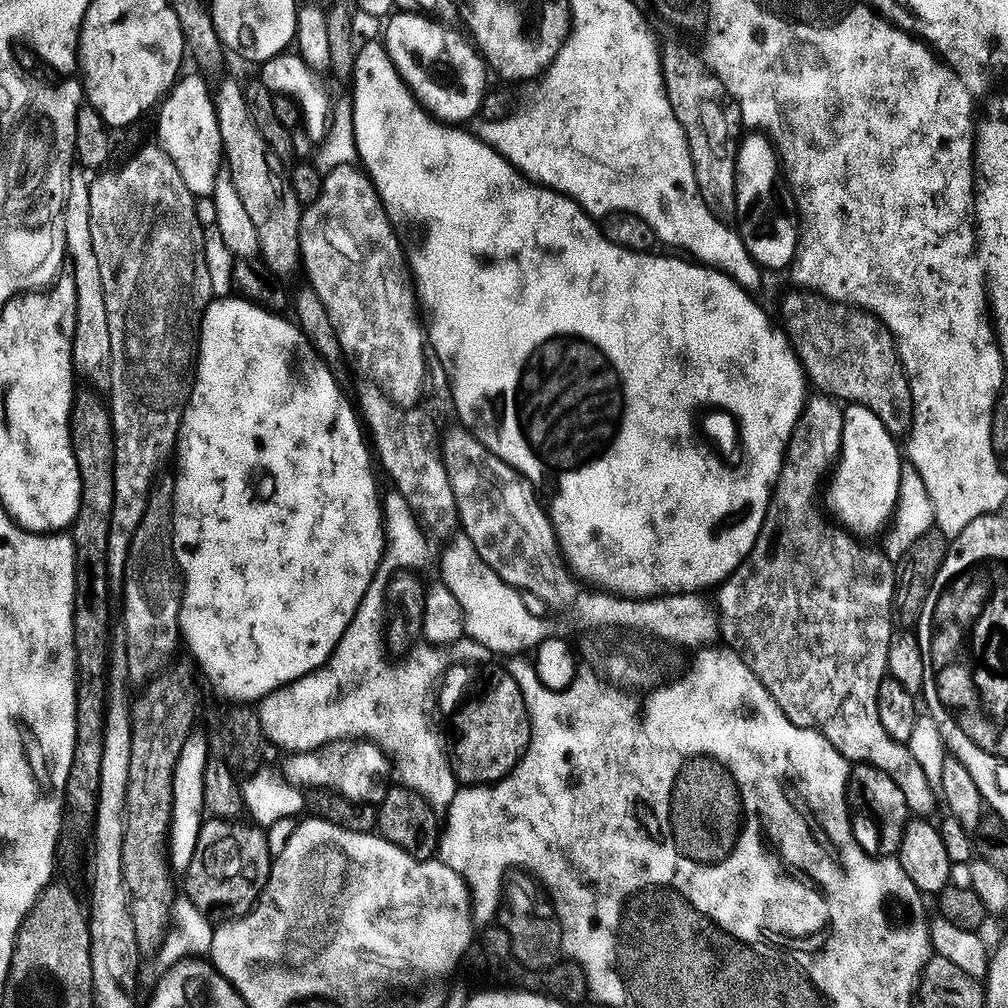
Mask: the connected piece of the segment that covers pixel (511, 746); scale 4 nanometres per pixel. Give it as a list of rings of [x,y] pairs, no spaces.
[[[508,676],[500,680],[481,700],[473,704],[465,703],[455,717],[456,732],[460,737],[456,740],[456,754],[454,750],[455,773],[465,785],[479,786],[482,784],[496,784],[505,780],[510,773],[520,765],[532,745],[532,718],[528,714],[528,704],[520,689],[520,680]]]

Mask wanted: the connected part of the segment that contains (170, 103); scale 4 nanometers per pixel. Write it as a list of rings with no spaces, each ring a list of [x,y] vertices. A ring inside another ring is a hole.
[[[201,73],[187,74],[181,77],[174,89],[170,91],[167,98],[161,103],[160,112],[160,139],[159,145],[168,157],[175,162],[185,186],[200,200],[211,199],[216,188],[216,178],[220,171],[219,157],[215,156],[217,150],[200,150],[200,142],[210,138],[210,134],[202,134],[202,126],[210,126],[210,118],[215,114],[215,101],[211,89]],[[212,156],[212,160],[210,159]]]

